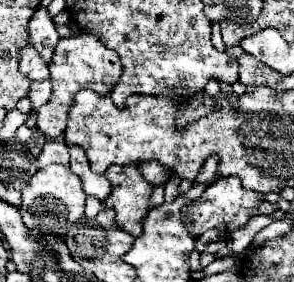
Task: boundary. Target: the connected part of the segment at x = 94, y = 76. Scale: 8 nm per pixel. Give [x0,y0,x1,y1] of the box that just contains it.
[37,32,121,140]

